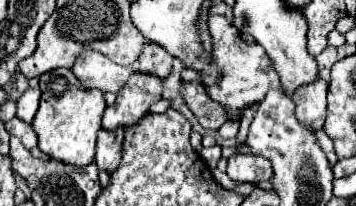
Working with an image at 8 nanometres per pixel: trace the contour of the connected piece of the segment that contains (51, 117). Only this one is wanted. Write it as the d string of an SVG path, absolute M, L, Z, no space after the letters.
M56 68L40 76L40 108L32 120L32 128L38 136L38 148L52 160L86 166L94 162L96 150L96 130L100 130L100 120L106 110L104 92L82 88L76 76L68 68Z

